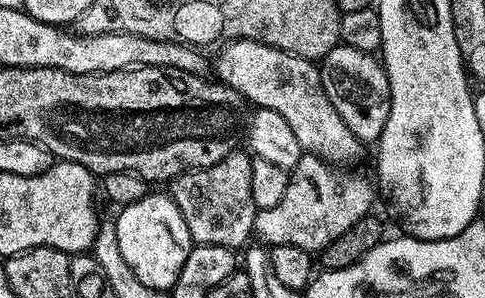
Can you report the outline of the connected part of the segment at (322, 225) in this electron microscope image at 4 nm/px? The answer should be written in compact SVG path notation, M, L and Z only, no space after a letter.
M301 153L298 164L291 168L282 200L274 204L274 208L256 211L252 225L255 237L268 248L278 244L294 244L294 248L309 252L324 250L334 240L338 240L346 228L369 217L372 186L364 179L354 178L350 174L353 173L337 172L318 156Z

